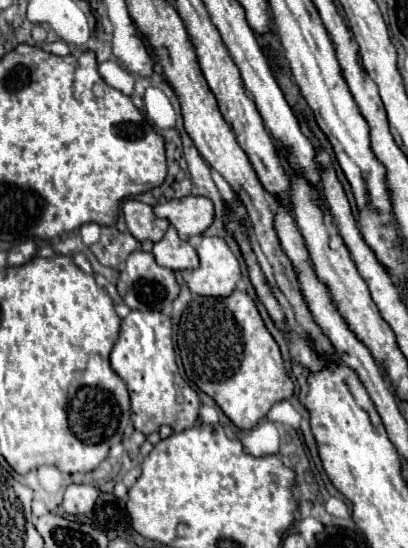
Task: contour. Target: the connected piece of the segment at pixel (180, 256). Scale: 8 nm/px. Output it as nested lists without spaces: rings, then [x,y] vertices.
[[[172,226],[166,230],[164,238],[154,244],[152,254],[160,266],[170,270],[186,270],[198,266],[196,250],[188,242],[180,240]]]

